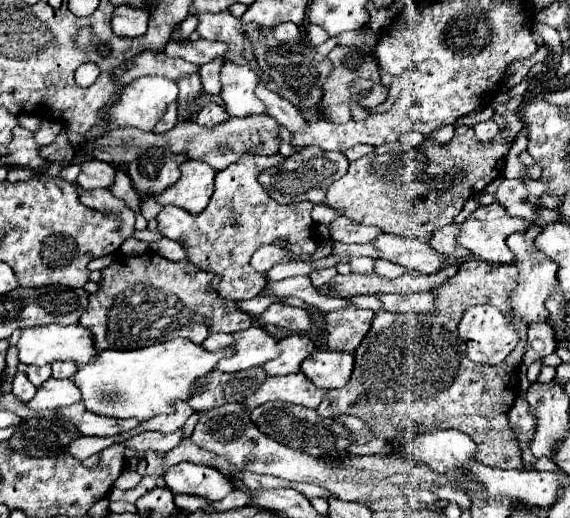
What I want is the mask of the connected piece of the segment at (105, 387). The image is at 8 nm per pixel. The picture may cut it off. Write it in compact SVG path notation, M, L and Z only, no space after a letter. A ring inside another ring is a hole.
M173 338L167 342L159 342L147 348L139 350L103 350L97 354L97 358L85 366L81 366L73 374L75 386L81 390L81 400L85 408L93 414L111 416L111 418L137 418L139 422L149 420L157 414L169 414L175 400L187 400L195 388L195 380L203 374L209 374L217 360L229 356L231 350L223 348L217 352L207 352L199 344L193 344L185 338Z

